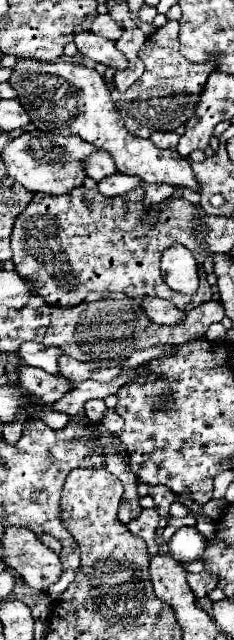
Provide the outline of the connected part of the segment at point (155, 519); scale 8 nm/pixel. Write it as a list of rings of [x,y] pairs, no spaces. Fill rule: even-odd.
[[[143,509],[141,515],[139,515],[135,521],[131,521],[131,523],[127,525],[131,533],[139,535],[141,539],[145,539],[149,557],[159,553],[159,547],[157,547],[155,541],[153,541],[153,535],[155,535],[155,531],[157,531],[159,519],[161,519],[161,517],[159,517],[157,509]]]

